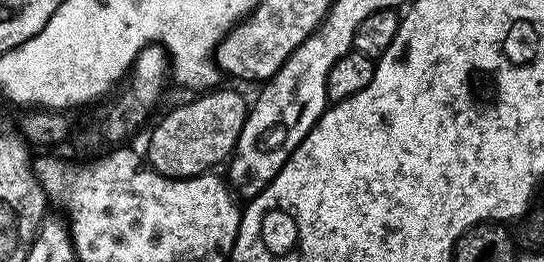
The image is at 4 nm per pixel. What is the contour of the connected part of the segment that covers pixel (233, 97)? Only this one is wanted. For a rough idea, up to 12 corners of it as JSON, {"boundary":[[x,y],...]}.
{"boundary":[[231,89],[169,110],[146,164],[196,177],[230,158],[249,101]]}

